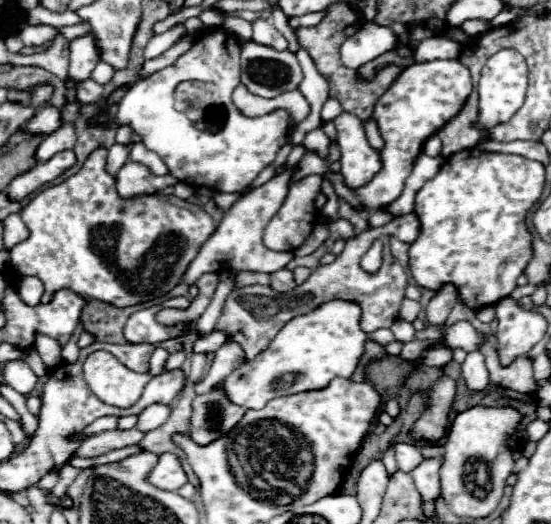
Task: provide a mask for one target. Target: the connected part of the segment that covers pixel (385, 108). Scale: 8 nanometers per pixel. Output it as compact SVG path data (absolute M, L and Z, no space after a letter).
M459 60L415 62L399 74L399 78L379 98L379 102L375 106L373 118L379 124L381 136L385 140L385 148L381 150L383 168L369 184L365 184L361 188L349 188L345 184L345 180L341 180L341 174L333 172L329 168L329 162L321 160L321 156L313 156L313 152L305 152L305 156L297 164L297 172L293 172L293 180L289 180L289 184L297 182L305 170L307 174L319 174L319 176L327 178L333 184L335 194L341 200L349 202L351 208L355 208L355 210L385 208L393 200L397 200L397 196L401 194L401 188L403 188L409 172L413 170L413 162L421 154L423 144L433 134L437 134L437 128L441 128L441 124L447 124L453 116L457 116L457 112L463 108L469 94L471 94L471 74Z

